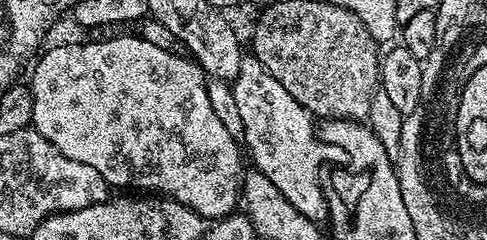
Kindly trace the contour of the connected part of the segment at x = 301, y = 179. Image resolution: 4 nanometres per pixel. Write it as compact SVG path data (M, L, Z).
M256 57L243 58L241 70L231 87L242 115L245 131L242 145L250 161L252 156L254 169L266 175L298 212L312 221L323 222L328 217L328 203L325 186L320 186L320 168L324 161L343 162L345 153L337 145L320 140L312 114L278 83L278 79L274 79L274 75L270 75L270 71L266 71L266 67L262 67Z

